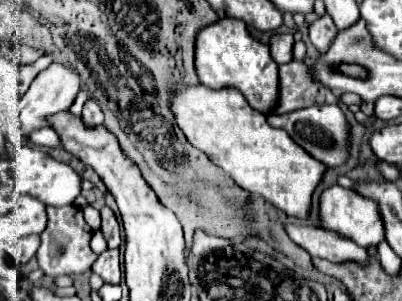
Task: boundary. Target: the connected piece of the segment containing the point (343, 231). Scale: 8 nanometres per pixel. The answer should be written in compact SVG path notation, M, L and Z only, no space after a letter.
M332 185L322 191L320 203L318 203L318 215L320 215L320 227L326 231L332 231L340 237L346 237L354 241L360 247L378 245L384 241L384 225L380 221L380 213L376 213L376 203L360 197L358 193L344 189L340 185Z

